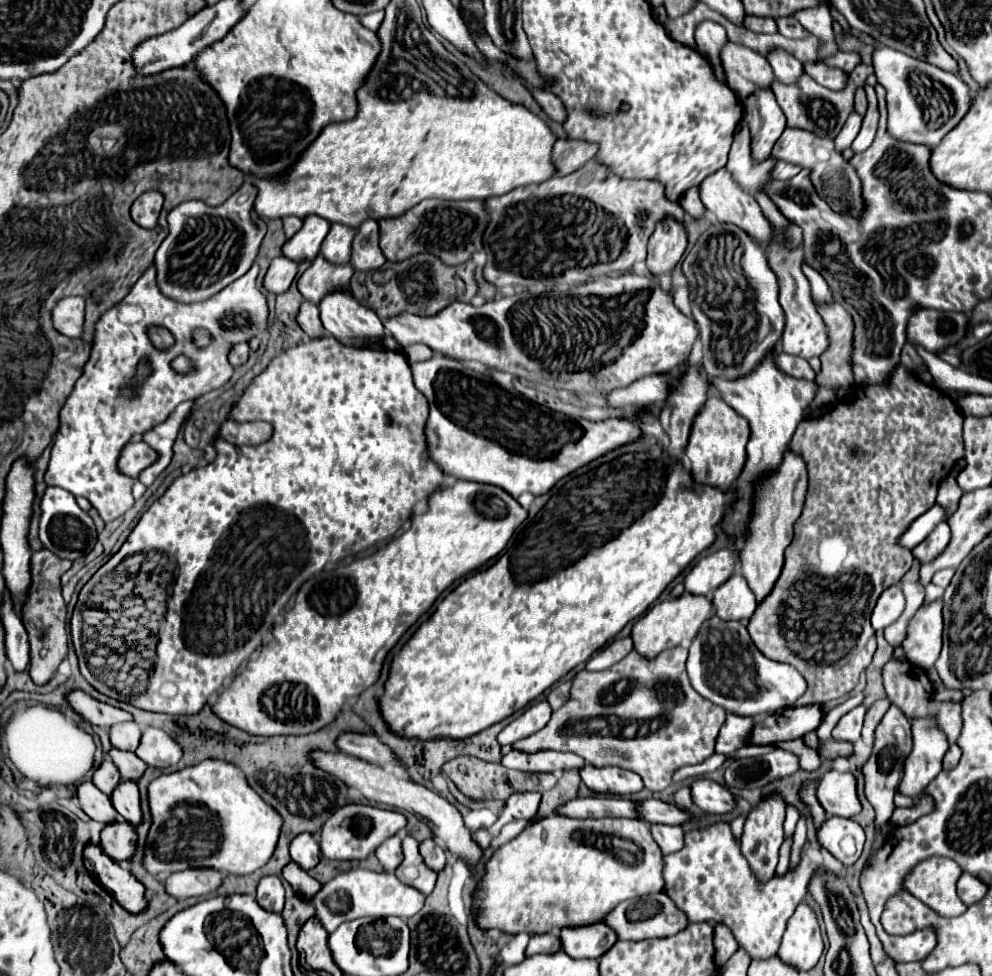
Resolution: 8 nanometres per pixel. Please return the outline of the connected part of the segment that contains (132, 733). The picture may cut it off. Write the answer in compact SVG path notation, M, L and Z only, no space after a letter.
M121 722L109 728L109 740L119 750L135 752L135 748L139 746L139 738L141 738L141 728L135 722Z

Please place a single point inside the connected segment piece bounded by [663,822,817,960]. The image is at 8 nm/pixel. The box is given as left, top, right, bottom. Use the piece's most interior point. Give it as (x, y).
(709, 879)

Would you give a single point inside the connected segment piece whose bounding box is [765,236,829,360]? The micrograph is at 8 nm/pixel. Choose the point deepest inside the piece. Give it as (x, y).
(805, 335)

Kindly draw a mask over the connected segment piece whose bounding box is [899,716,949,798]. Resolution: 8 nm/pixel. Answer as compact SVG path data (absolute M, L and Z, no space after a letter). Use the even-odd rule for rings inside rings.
M933 716L913 718L913 750L905 762L905 776L899 792L919 798L923 788L941 772L943 756L949 748L947 738L941 734Z

